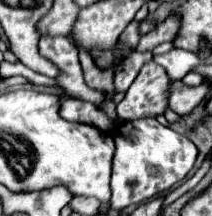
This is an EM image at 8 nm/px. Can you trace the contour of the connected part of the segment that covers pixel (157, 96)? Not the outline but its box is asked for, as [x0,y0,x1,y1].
[117,59,171,121]

